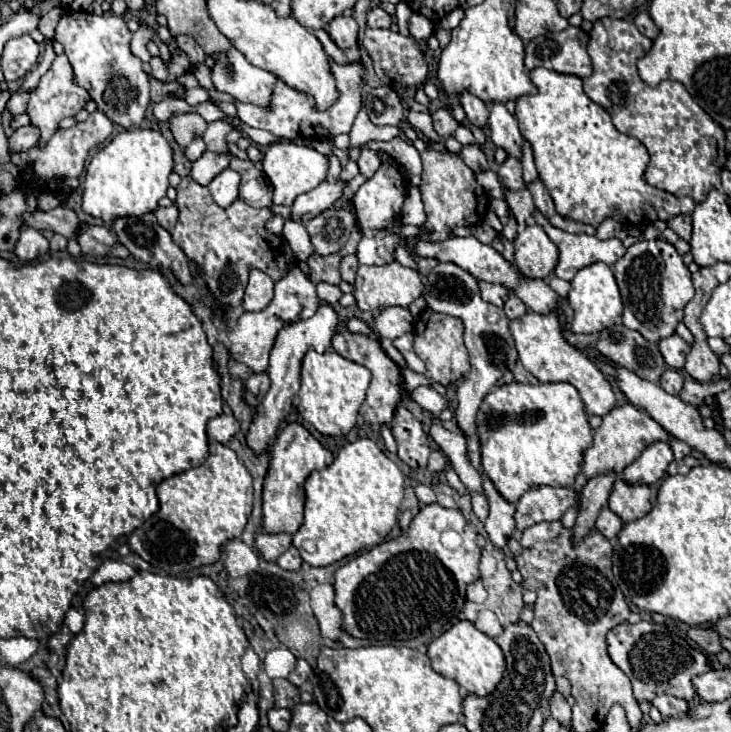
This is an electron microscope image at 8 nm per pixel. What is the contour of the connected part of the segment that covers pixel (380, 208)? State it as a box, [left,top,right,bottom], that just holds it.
[352,162,408,230]

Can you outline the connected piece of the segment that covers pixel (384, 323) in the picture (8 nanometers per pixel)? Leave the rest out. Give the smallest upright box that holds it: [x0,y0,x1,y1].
[374,306,416,340]

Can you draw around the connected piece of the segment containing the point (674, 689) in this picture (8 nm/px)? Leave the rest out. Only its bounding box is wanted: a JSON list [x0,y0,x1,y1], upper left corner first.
[606,620,712,702]

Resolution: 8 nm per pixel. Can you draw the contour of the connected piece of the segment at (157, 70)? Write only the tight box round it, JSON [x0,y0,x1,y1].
[150,58,168,82]

